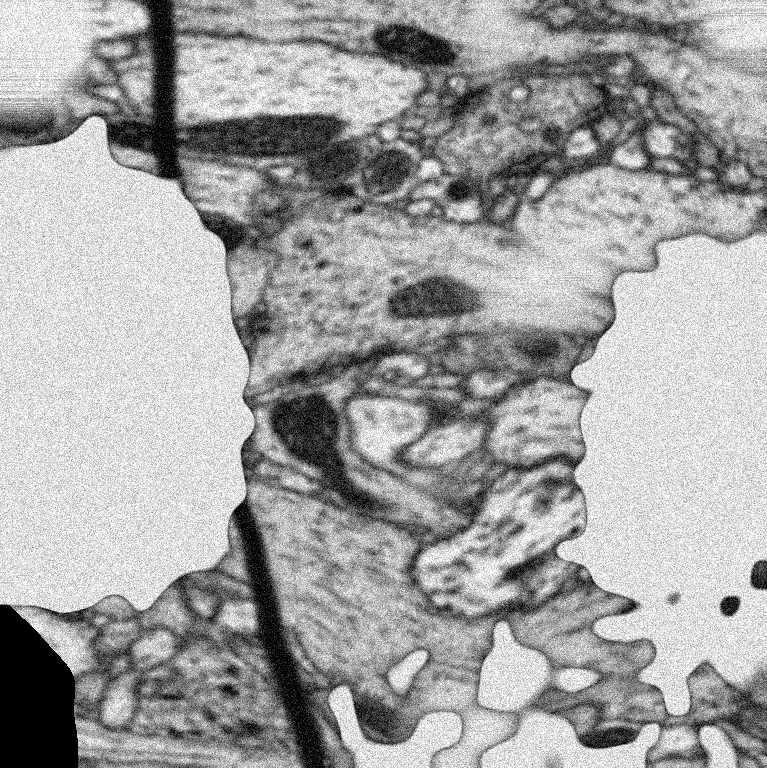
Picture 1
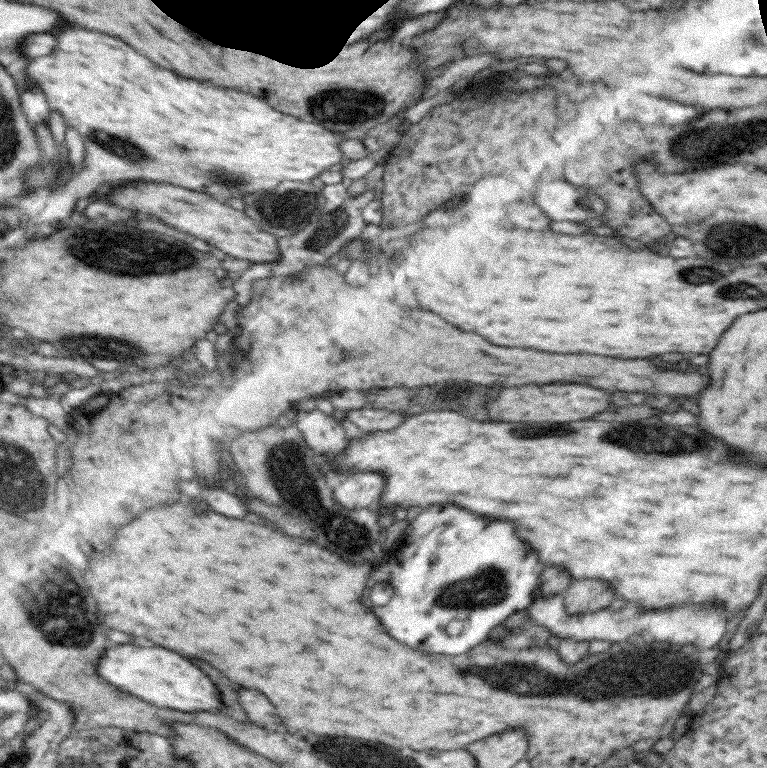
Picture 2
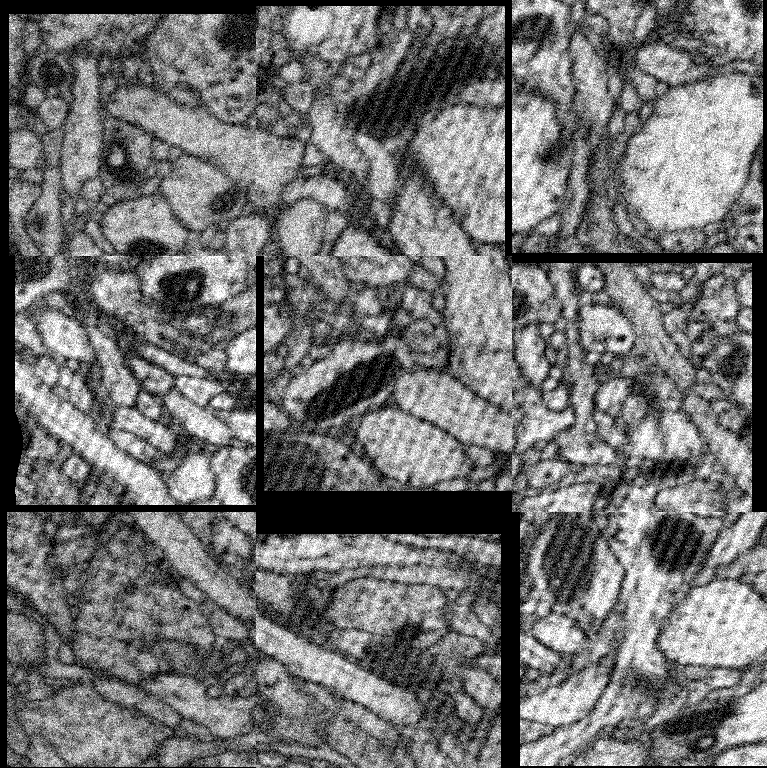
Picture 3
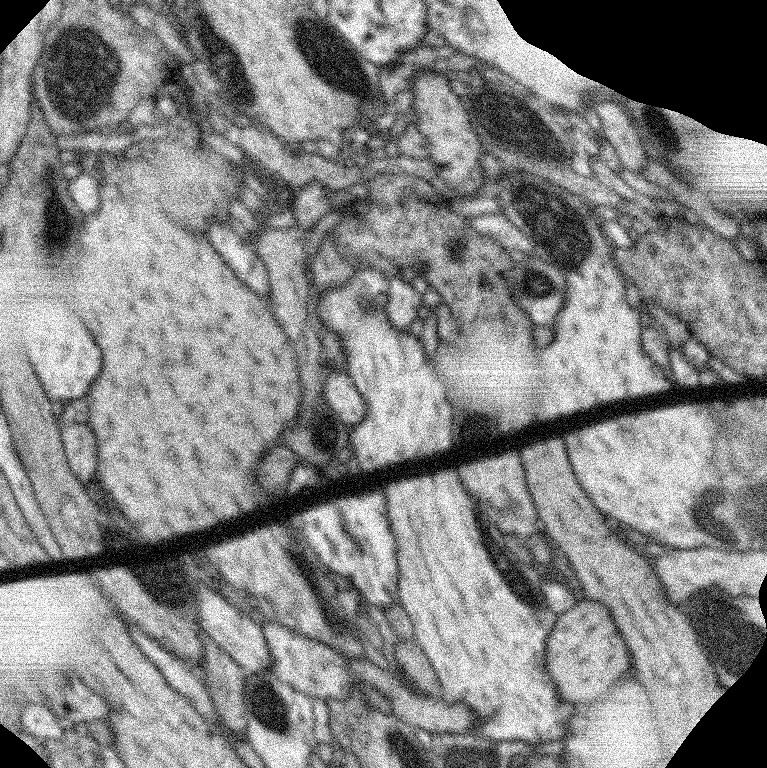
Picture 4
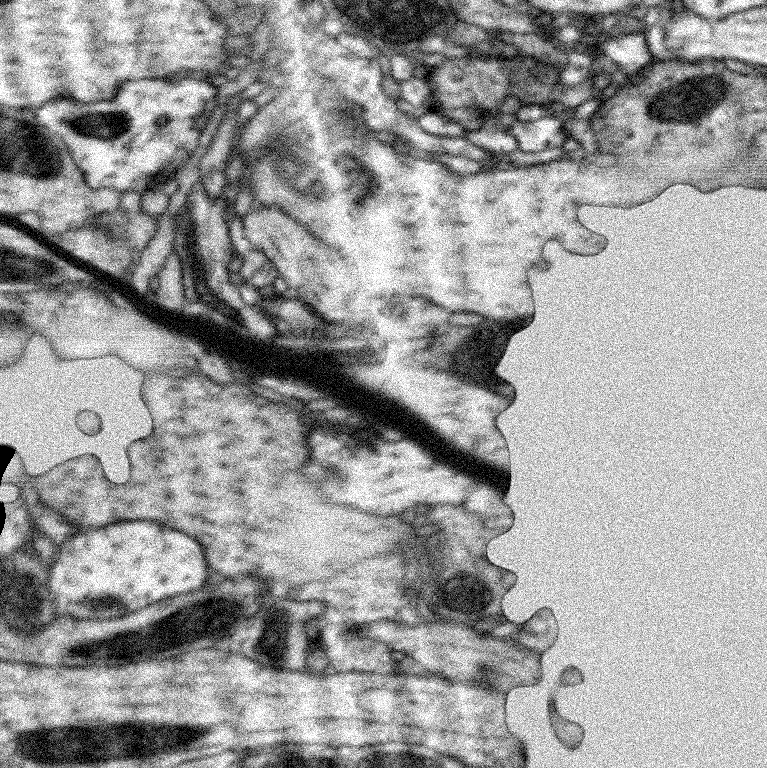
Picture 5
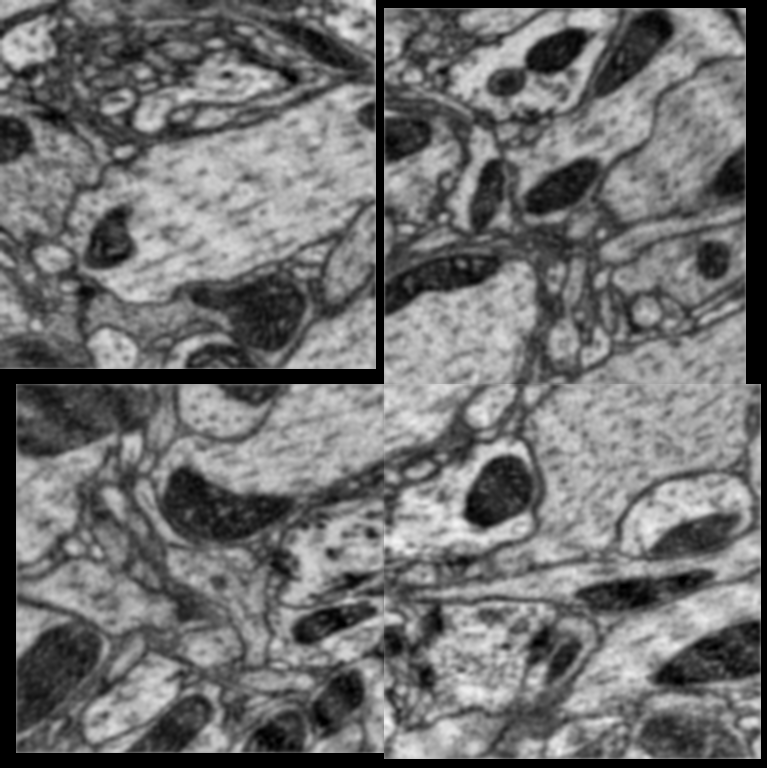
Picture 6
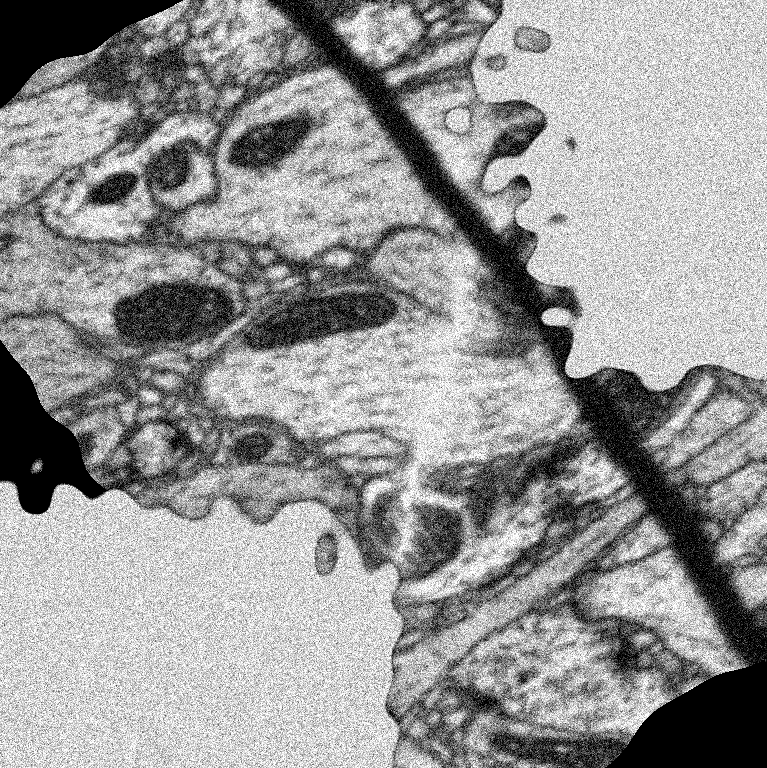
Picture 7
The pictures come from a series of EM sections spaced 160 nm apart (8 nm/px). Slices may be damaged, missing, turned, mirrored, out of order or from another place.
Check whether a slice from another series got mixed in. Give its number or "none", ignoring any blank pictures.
3

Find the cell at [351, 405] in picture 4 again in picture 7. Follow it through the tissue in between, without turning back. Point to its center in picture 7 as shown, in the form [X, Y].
[362, 445]

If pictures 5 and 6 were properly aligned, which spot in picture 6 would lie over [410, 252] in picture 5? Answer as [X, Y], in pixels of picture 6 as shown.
[311, 186]

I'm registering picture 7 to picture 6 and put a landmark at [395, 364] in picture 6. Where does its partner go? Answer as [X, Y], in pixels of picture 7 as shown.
[421, 366]

